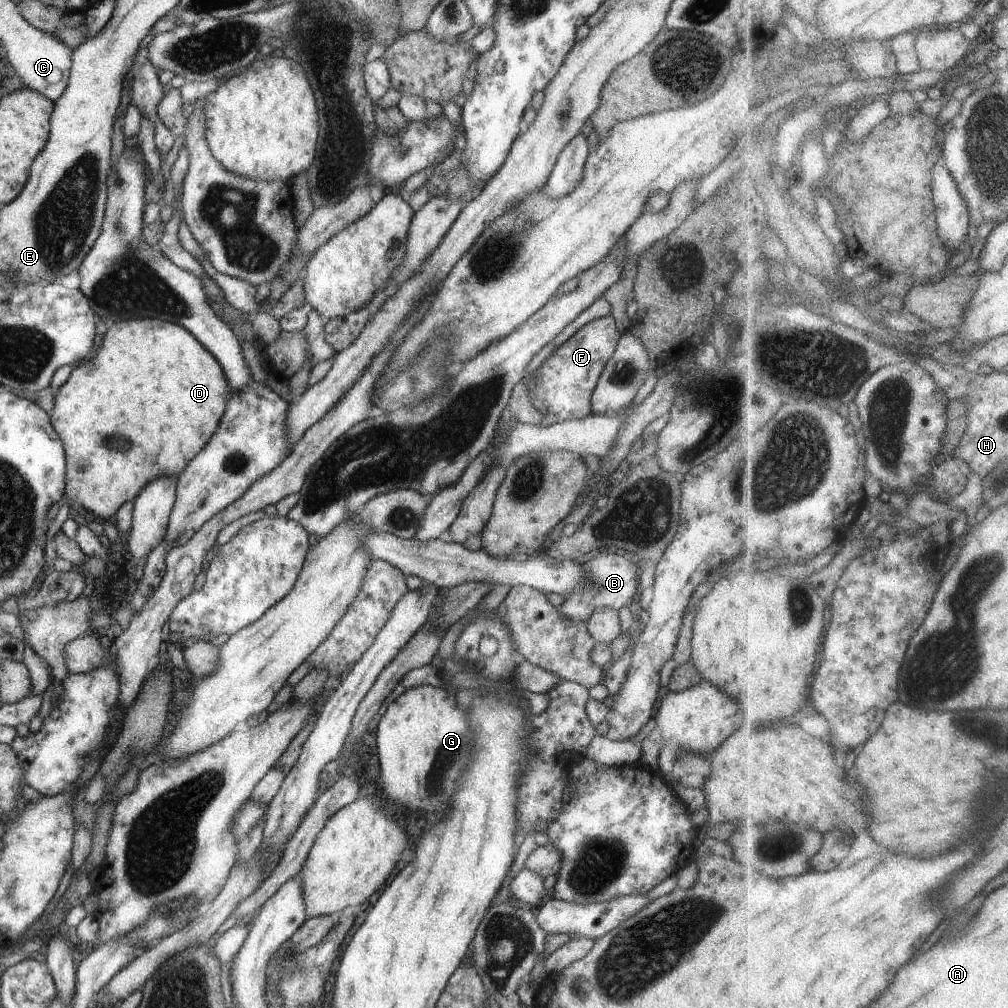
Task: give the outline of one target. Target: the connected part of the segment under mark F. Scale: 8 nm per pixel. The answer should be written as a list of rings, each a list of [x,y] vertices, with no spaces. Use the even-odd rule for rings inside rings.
[[[612,315],[587,322],[562,343],[535,372],[529,387],[529,400],[543,415],[554,414],[558,423],[582,420],[592,415],[591,398],[602,370],[617,347],[620,333]]]

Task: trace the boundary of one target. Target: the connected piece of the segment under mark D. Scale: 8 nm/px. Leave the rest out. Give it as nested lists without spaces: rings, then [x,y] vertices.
[[[132,319],[108,324],[108,330],[103,338],[102,346],[96,351],[96,356],[82,366],[75,366],[66,383],[56,394],[54,408],[50,414],[54,430],[59,434],[65,446],[67,469],[65,472],[65,495],[90,510],[92,514],[110,520],[125,502],[133,502],[140,491],[158,477],[179,477],[188,463],[206,446],[206,443],[215,435],[231,397],[231,388],[220,363],[214,355],[202,346],[188,330],[174,322],[151,319]]]

